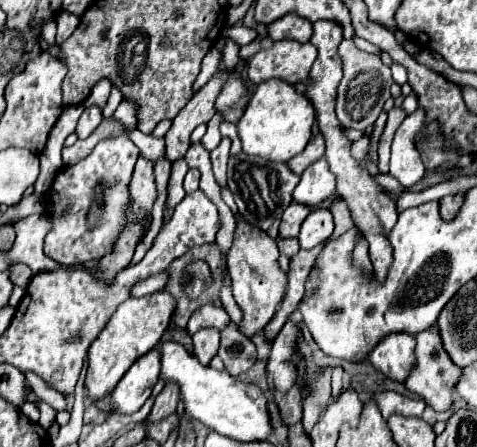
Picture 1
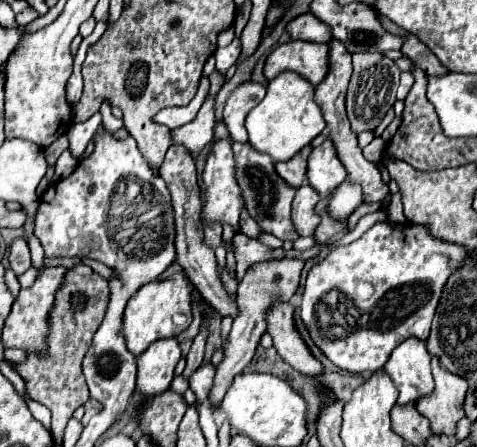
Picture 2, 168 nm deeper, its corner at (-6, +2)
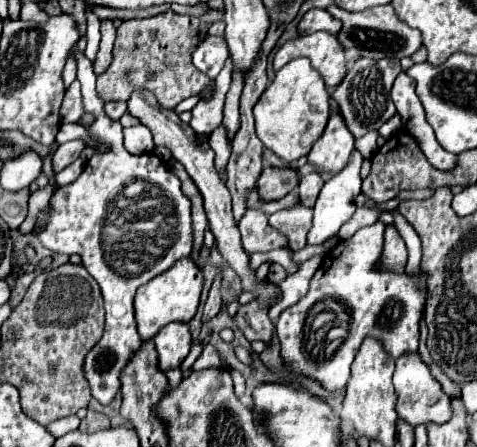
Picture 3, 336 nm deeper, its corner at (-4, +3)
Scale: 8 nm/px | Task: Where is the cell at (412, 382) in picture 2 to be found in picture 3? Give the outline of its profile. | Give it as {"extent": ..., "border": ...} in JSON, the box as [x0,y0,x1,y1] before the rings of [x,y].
{"extent":[394,353,452,425],"border":[[[406,353],[400,355],[396,359],[396,373],[394,373],[394,387],[396,387],[396,395],[398,395],[398,403],[396,403],[396,413],[402,421],[406,421],[408,425],[420,425],[420,423],[446,423],[446,419],[450,419],[452,415],[452,407],[450,407],[450,397],[442,391],[440,383],[432,377],[430,373],[430,365],[422,361],[420,353]]]}

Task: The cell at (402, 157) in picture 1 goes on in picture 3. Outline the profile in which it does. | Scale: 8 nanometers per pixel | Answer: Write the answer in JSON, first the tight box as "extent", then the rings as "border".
{"extent":[382,225,408,271],"border":[[[386,225],[386,233],[384,233],[384,255],[382,255],[382,263],[386,269],[394,269],[394,271],[402,271],[404,263],[408,259],[406,253],[406,245],[404,239],[400,237],[396,225]]]}

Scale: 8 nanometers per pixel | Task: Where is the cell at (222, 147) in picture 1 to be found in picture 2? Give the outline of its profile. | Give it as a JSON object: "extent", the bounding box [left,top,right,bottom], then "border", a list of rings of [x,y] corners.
{"extent":[240,210,264,238],"border":[[[244,210],[240,214],[240,232],[242,234],[246,234],[248,238],[260,238],[260,234],[264,232],[258,224],[256,224],[256,220],[252,220],[252,216],[248,216],[248,212]]]}

